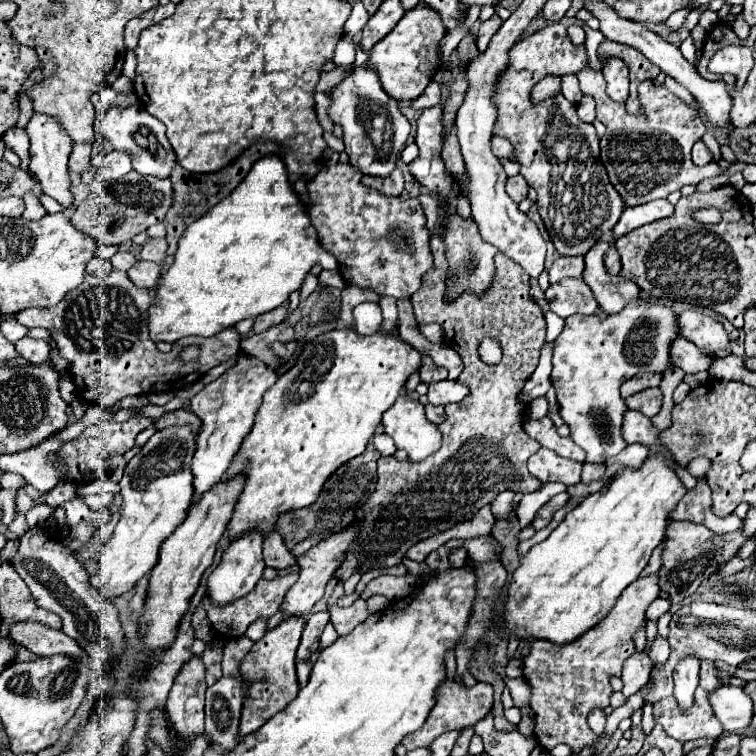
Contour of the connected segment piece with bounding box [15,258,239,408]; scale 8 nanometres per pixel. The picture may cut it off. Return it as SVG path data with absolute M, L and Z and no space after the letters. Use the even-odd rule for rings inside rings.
M93 258L87 264L85 280L79 288L65 294L65 298L49 308L29 308L19 312L15 318L23 326L39 326L49 330L51 338L59 346L61 358L67 360L73 384L87 404L109 408L127 396L181 390L183 386L201 378L207 370L221 362L237 356L239 334L235 328L215 334L207 340L201 336L189 336L173 344L169 354L157 350L155 342L147 336L147 308L149 294L143 288L135 288L125 272L111 268L107 260ZM187 346L199 346L201 354L185 362L179 358L181 350Z

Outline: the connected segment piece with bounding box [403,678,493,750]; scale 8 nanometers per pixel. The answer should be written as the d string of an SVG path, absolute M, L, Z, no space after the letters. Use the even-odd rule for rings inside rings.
M445 678L445 680L441 682L441 686L437 688L437 692L435 692L435 706L433 706L433 710L429 712L425 724L423 724L419 730L407 734L407 736L403 738L403 746L405 746L407 750L415 750L415 748L419 748L419 746L429 746L431 740L435 740L435 738L437 738L439 734L443 734L443 732L463 730L463 728L475 726L479 720L483 720L483 716L489 714L491 706L493 706L493 688L491 688L491 684L487 684L487 682L477 682L475 686L469 688L469 686L461 684L461 682L455 682L455 680L451 680L451 678Z

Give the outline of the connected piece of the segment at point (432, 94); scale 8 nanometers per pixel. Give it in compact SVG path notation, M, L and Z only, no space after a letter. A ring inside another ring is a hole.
M429 82L425 92L417 100L411 102L411 106L417 110L425 110L425 108L431 108L437 104L441 104L441 86L437 82Z

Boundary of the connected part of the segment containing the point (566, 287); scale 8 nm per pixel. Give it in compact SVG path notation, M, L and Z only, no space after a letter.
M563 278L557 284L551 284L545 298L551 312L561 318L573 314L595 314L599 310L599 304L595 304L595 298L591 296L591 288L581 278Z

